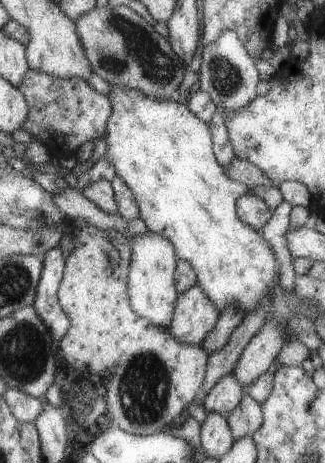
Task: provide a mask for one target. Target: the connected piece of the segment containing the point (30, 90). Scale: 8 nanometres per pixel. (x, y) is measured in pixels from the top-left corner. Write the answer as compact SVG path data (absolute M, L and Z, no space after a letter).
M35 69L27 70L18 88L22 90L27 105L30 106L29 115L23 121L22 128L33 135L34 141L46 147L49 157L59 166L58 174L65 179L72 171L63 168L59 159L74 154L83 143L97 141L105 136L107 121L114 111L110 98L91 88L85 79L53 77Z

